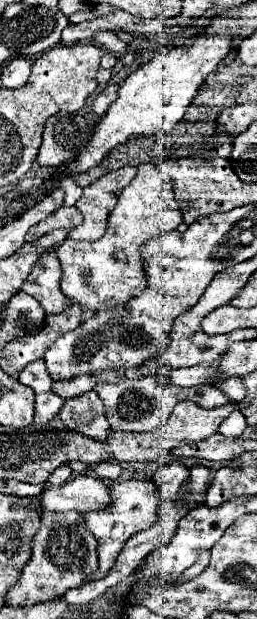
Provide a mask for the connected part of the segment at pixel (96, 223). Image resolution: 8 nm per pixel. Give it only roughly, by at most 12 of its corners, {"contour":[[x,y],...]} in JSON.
{"contour":[[109,171],[83,189],[75,207],[85,221],[71,239],[95,241],[137,171]]}

